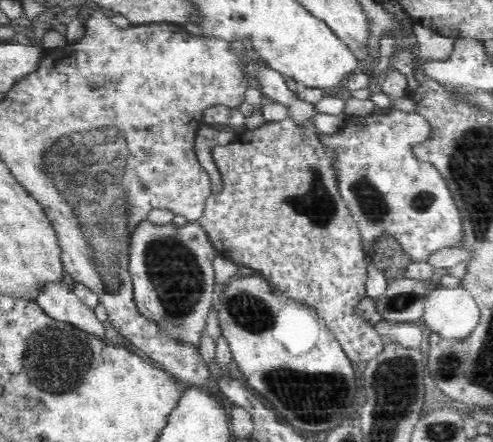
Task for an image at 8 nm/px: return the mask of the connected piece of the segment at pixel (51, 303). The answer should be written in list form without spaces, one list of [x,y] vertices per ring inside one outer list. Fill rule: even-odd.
[[[49,283],[42,288],[34,301],[44,313],[60,323],[66,323],[100,341],[105,340],[103,323],[96,318],[95,310],[88,308],[64,283]]]

